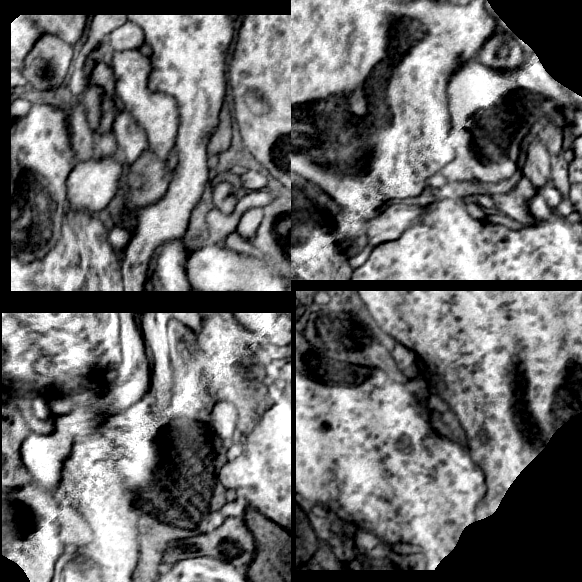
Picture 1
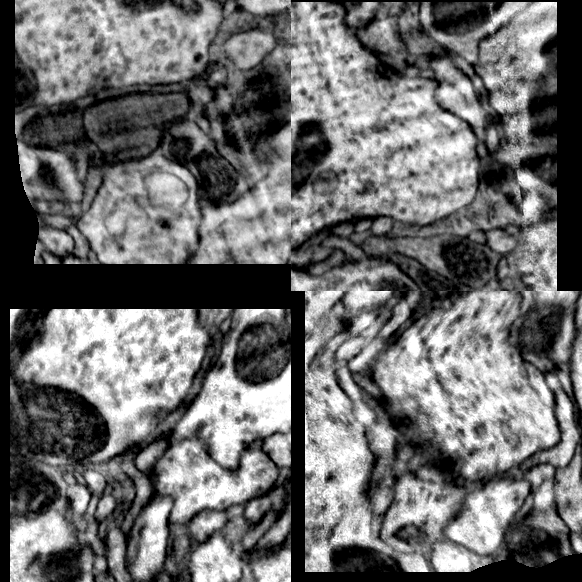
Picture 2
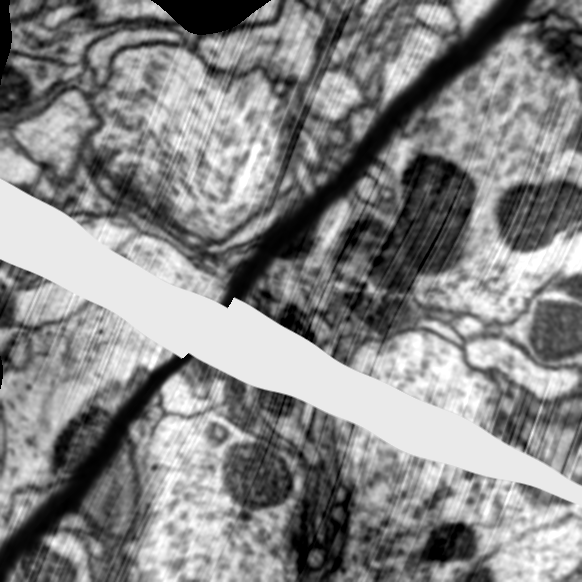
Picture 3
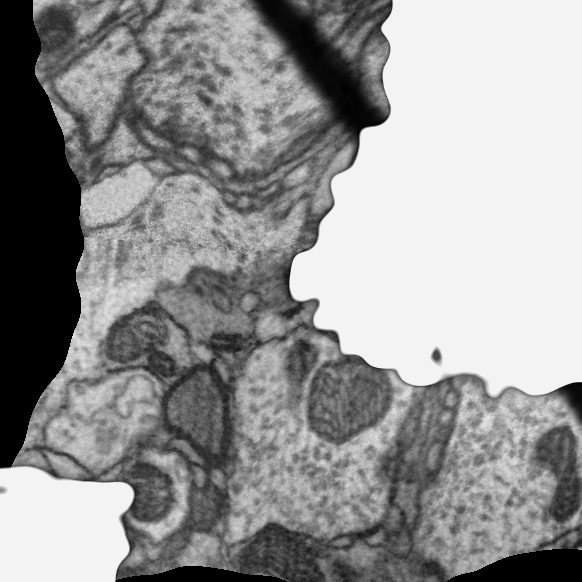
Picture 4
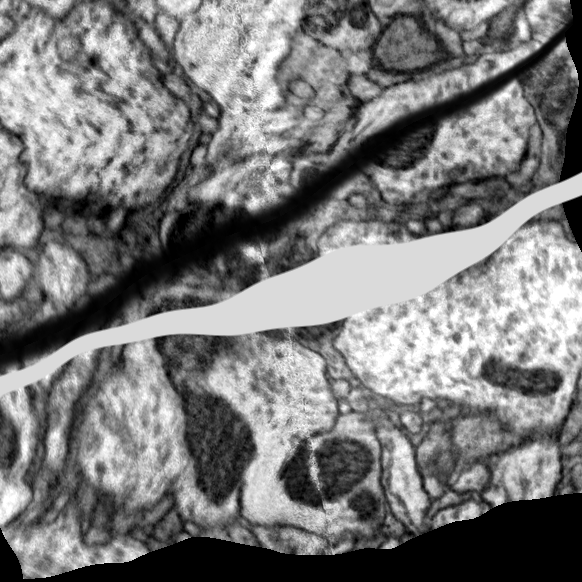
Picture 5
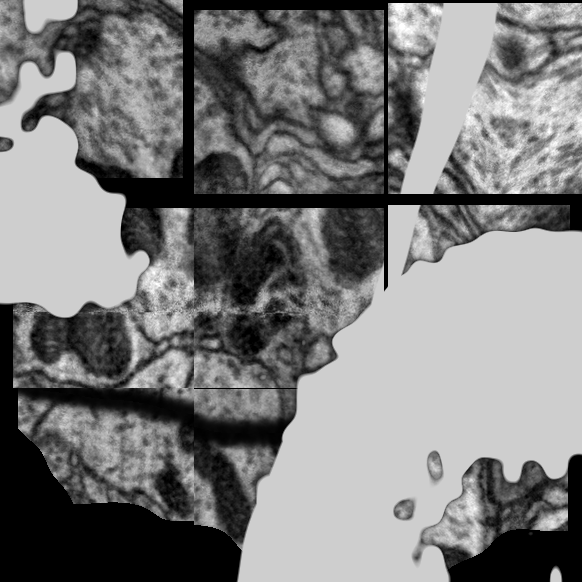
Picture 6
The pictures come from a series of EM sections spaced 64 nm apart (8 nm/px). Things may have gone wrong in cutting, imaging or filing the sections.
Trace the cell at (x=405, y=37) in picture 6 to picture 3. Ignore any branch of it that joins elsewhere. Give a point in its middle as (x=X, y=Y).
(x=287, y=51)

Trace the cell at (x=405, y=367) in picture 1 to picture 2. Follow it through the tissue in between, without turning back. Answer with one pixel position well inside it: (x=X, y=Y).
(x=381, y=226)

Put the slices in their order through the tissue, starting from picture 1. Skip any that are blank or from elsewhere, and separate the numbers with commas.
1, 2, 6, 3, 4, 5

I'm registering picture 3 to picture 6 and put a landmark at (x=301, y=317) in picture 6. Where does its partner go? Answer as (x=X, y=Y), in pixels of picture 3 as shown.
(x=333, y=292)

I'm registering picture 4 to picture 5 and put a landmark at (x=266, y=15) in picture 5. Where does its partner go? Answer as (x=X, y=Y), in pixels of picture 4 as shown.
(x=150, y=268)

